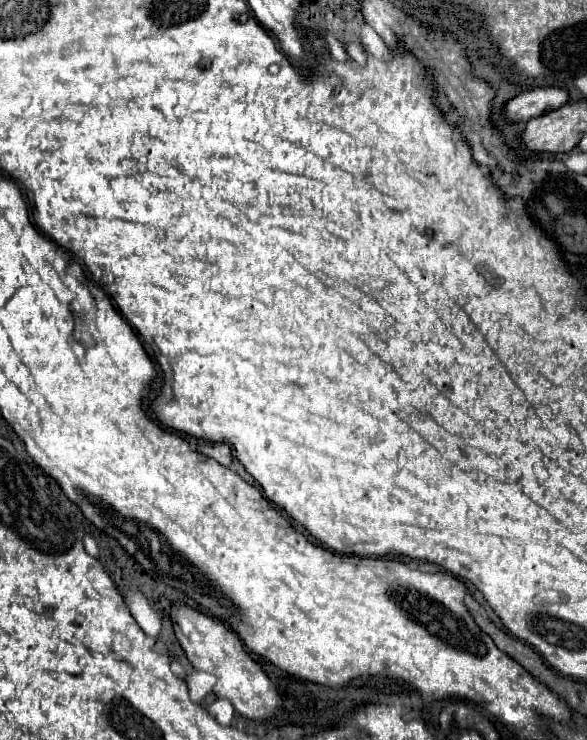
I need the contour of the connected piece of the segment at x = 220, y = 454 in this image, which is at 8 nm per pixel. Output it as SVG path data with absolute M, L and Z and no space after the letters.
M206 442L206 444L198 444L196 450L210 456L210 458L214 458L214 460L218 460L224 466L232 464L232 452L230 452L228 444L208 444Z

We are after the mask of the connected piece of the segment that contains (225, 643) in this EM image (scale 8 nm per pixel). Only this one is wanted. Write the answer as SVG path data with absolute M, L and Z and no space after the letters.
M174 604L170 610L170 618L174 624L176 638L180 646L184 648L192 666L196 670L204 670L216 676L214 694L218 698L228 698L234 704L238 714L252 720L266 720L278 712L278 708L282 706L278 690L268 680L264 670L248 656L236 632L226 628L220 620L196 608L188 608L184 604Z

